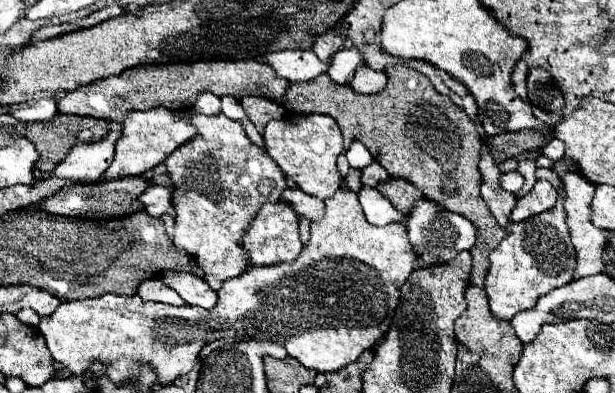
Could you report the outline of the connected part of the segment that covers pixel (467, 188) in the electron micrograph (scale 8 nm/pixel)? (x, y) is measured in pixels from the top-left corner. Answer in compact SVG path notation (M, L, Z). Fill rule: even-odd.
M392 65L386 69L388 83L380 93L360 95L350 85L334 83L328 73L304 83L290 83L284 95L284 107L298 115L324 113L330 115L344 137L344 151L354 139L362 141L372 157L390 173L416 185L424 197L442 203L450 211L458 211L476 227L476 243L472 255L472 279L476 287L484 287L490 267L488 255L508 235L502 229L488 205L480 197L480 147L482 139L476 123L446 95L440 95L430 79L406 65Z

